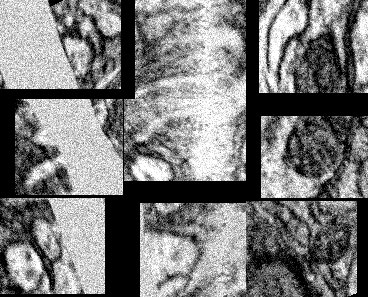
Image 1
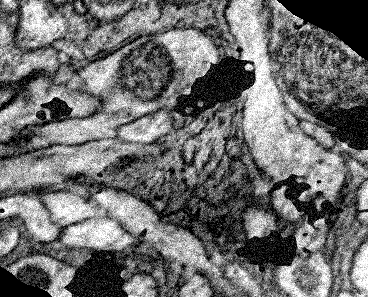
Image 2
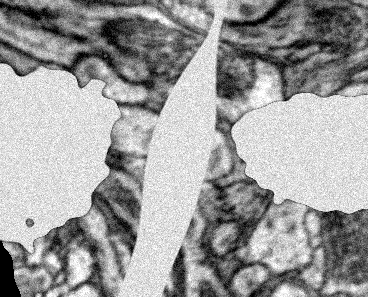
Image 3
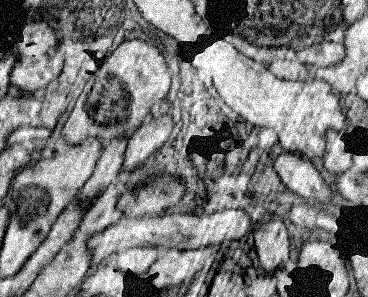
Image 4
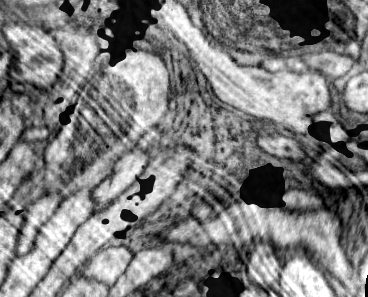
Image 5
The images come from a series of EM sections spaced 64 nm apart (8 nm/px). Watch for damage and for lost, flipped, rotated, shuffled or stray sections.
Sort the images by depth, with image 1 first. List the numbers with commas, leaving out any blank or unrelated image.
1, 3, 5, 2, 4

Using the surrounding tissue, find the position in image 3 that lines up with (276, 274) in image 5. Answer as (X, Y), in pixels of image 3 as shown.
(83, 280)

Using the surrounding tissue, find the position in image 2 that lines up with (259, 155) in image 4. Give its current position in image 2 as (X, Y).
(242, 203)

